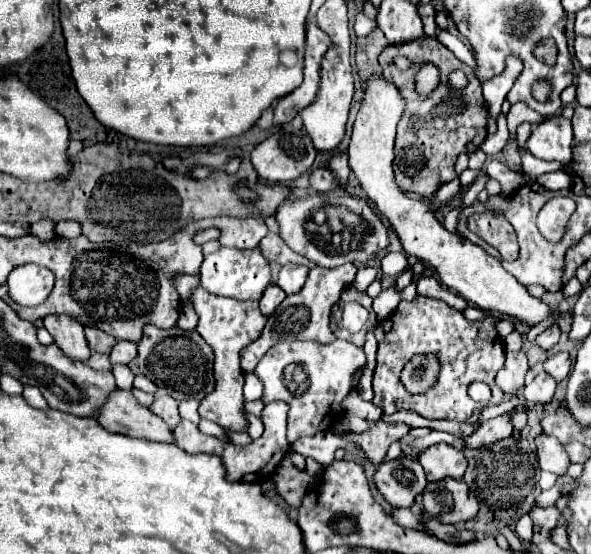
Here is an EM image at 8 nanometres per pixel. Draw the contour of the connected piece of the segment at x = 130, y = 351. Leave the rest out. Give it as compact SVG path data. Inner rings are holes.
M117 341L111 351L111 363L129 363L137 357L137 343L131 341Z

